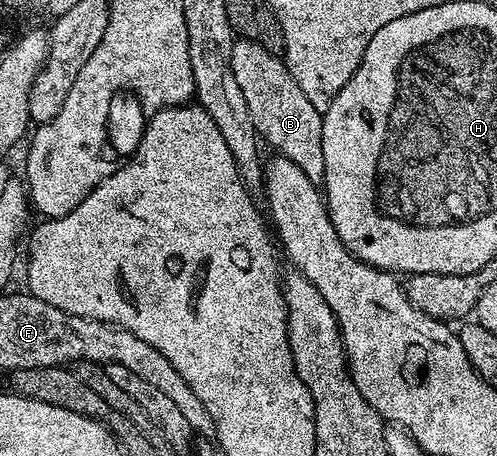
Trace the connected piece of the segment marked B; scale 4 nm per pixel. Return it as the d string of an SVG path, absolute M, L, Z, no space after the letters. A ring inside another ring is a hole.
M237 39L230 50L230 70L234 70L234 79L238 82L238 87L242 89L242 95L246 98L246 106L250 110L250 118L254 118L256 135L260 137L265 145L268 144L273 149L273 153L290 158L294 166L320 186L324 183L324 165L322 159L322 122L324 121L322 113L302 94L302 89L298 87L298 82L290 74L287 63L277 53L266 50L266 46L258 46L258 42Z

